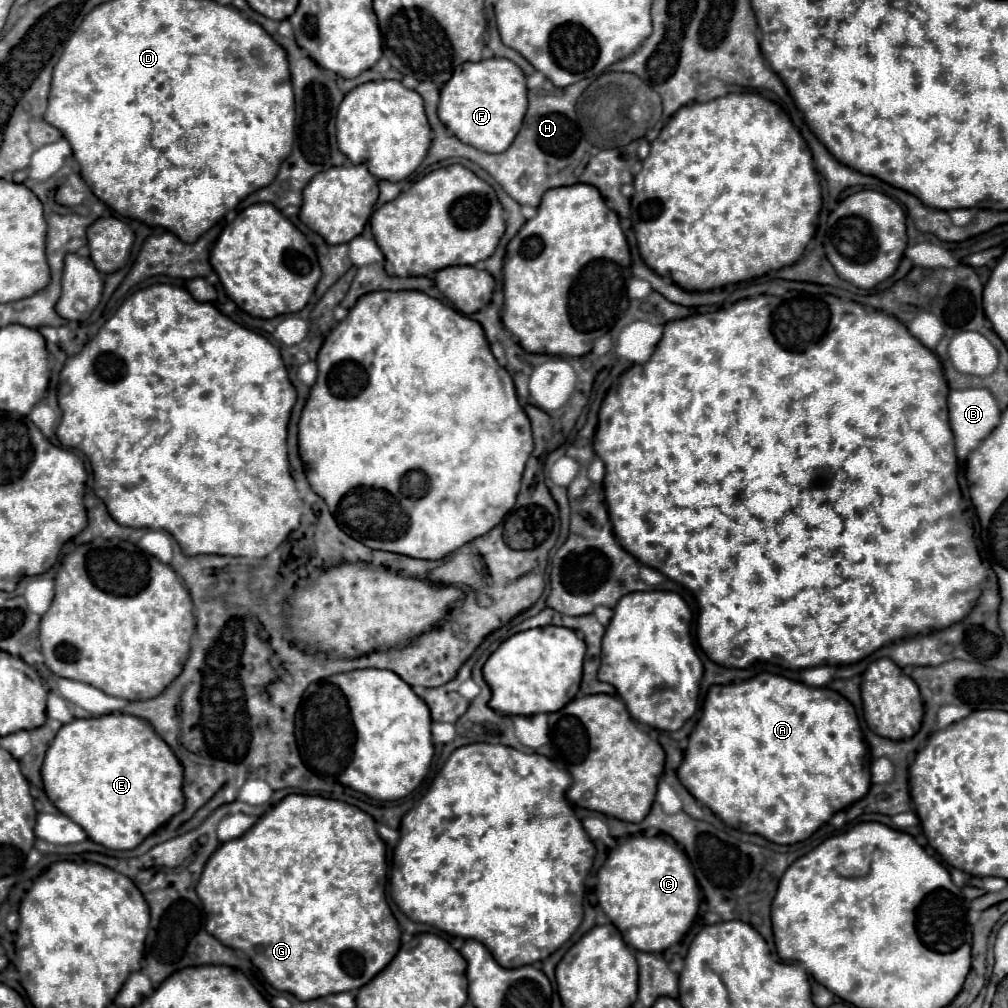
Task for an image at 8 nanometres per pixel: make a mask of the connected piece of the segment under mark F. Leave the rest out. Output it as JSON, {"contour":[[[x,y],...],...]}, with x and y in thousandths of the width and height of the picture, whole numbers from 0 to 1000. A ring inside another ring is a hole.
{"contour":[[[493,57],[473,63],[459,63],[439,84],[434,108],[439,124],[455,140],[483,152],[497,152],[509,142],[521,110],[523,84],[519,70],[505,59]]]}

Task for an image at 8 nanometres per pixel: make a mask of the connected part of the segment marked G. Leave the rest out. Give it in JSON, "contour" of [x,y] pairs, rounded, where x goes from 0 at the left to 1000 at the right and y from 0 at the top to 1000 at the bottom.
{"contour":[[[285,789],[279,793],[267,807],[257,811],[257,814],[239,830],[229,832],[225,836],[219,836],[217,842],[209,848],[209,852],[203,858],[201,870],[195,878],[195,886],[201,894],[203,904],[203,924],[213,928],[219,936],[233,939],[241,943],[251,957],[261,965],[267,977],[271,977],[277,983],[289,985],[299,993],[316,991],[322,987],[338,985],[338,983],[350,983],[366,975],[394,945],[398,922],[384,898],[382,892],[382,876],[384,876],[384,856],[382,856],[382,836],[372,824],[372,813],[364,809],[362,805],[344,799],[340,795],[332,795],[317,789]]]}

